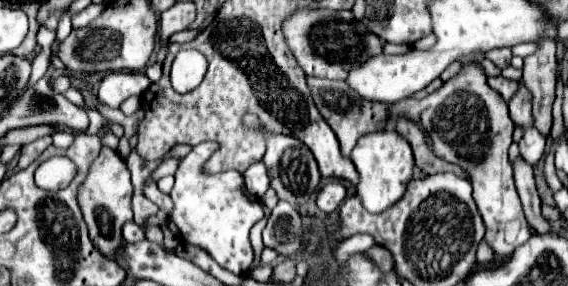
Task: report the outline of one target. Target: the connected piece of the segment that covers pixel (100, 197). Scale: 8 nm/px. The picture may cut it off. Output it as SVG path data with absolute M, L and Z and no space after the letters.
M103 146L99 156L91 162L87 178L79 186L79 194L77 194L79 208L89 228L89 238L103 254L115 254L123 244L121 226L125 224L125 220L133 220L133 212L129 204L131 196L133 196L133 184L125 160L115 150Z

